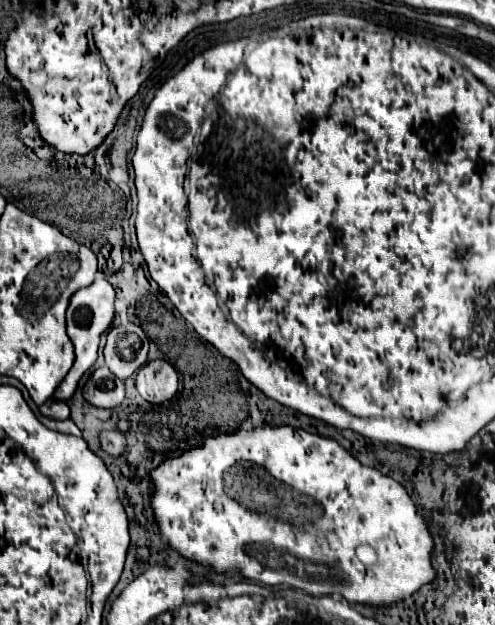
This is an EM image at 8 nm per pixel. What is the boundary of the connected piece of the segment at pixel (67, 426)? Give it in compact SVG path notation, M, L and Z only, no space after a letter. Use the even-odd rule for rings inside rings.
M36 410L36 418L50 430L56 430L56 432L62 432L62 434L72 434L72 436L80 436L80 430L76 428L76 424L68 418L68 420L52 420L52 418L46 418L42 416L38 410Z

